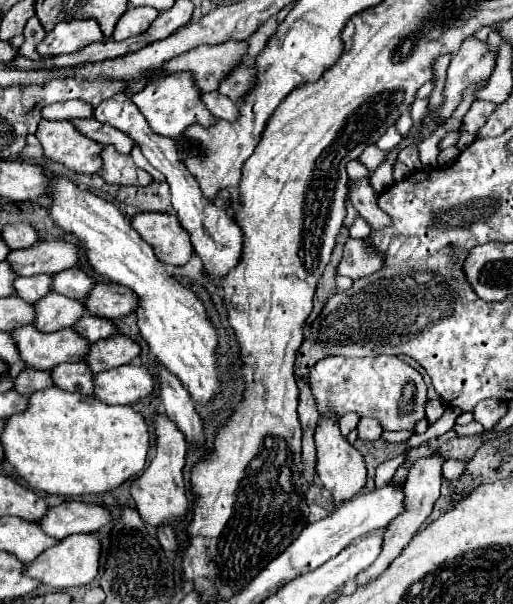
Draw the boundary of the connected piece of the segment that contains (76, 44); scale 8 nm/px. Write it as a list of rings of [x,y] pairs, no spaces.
[[[94,19],[84,21],[60,21],[46,37],[36,45],[38,55],[62,55],[74,53],[90,43],[104,41],[104,35]]]

